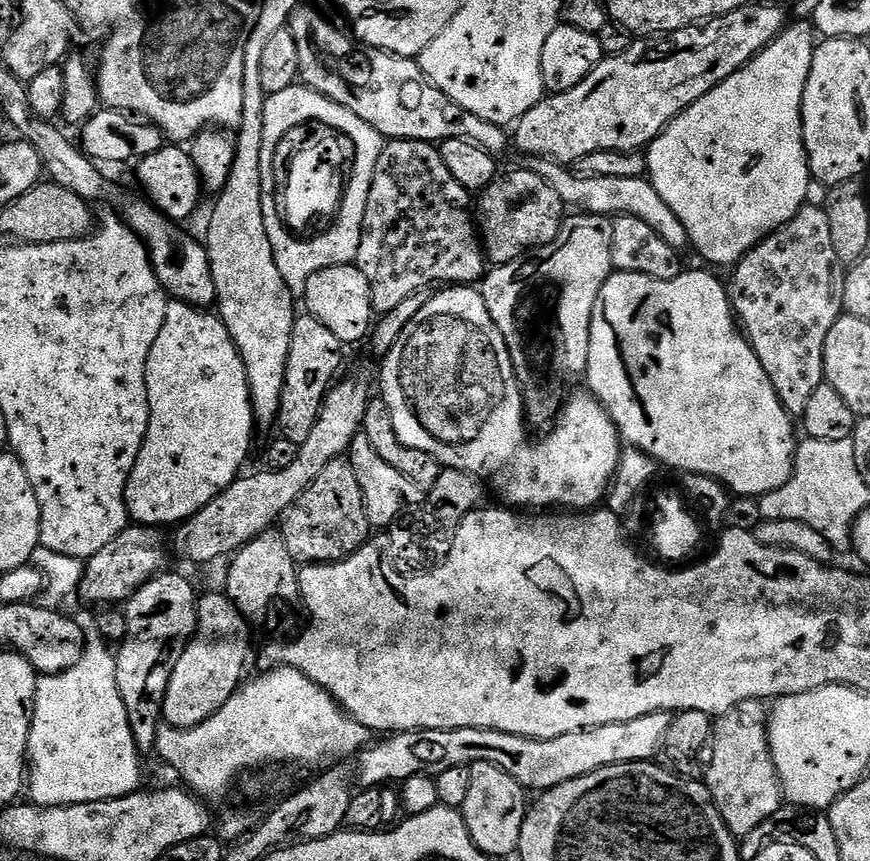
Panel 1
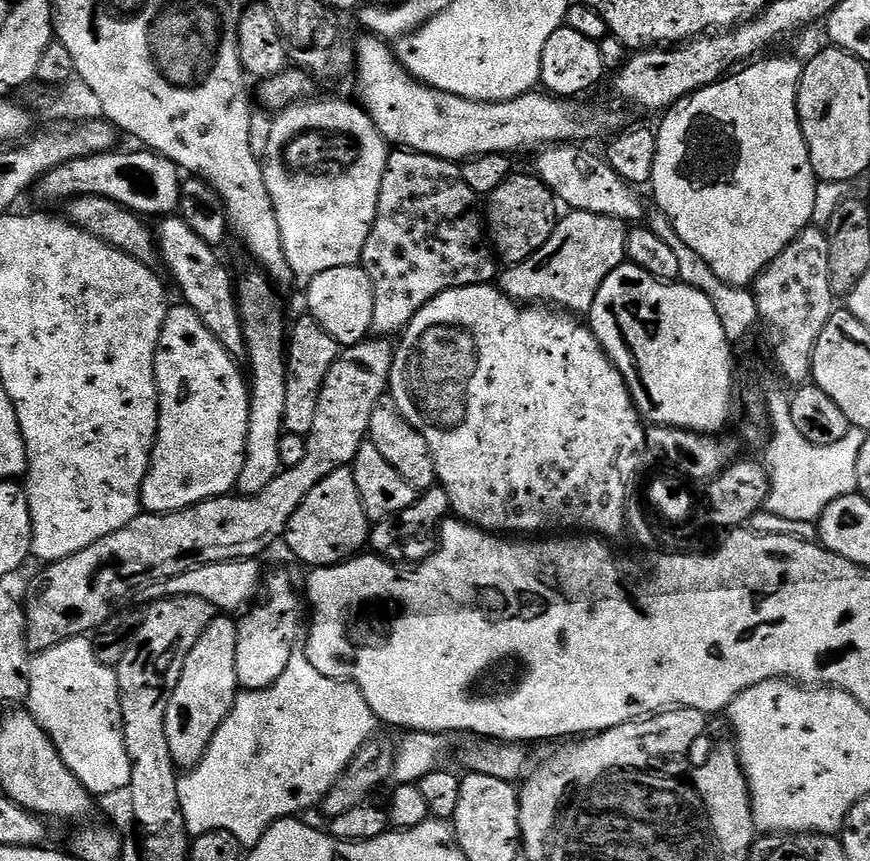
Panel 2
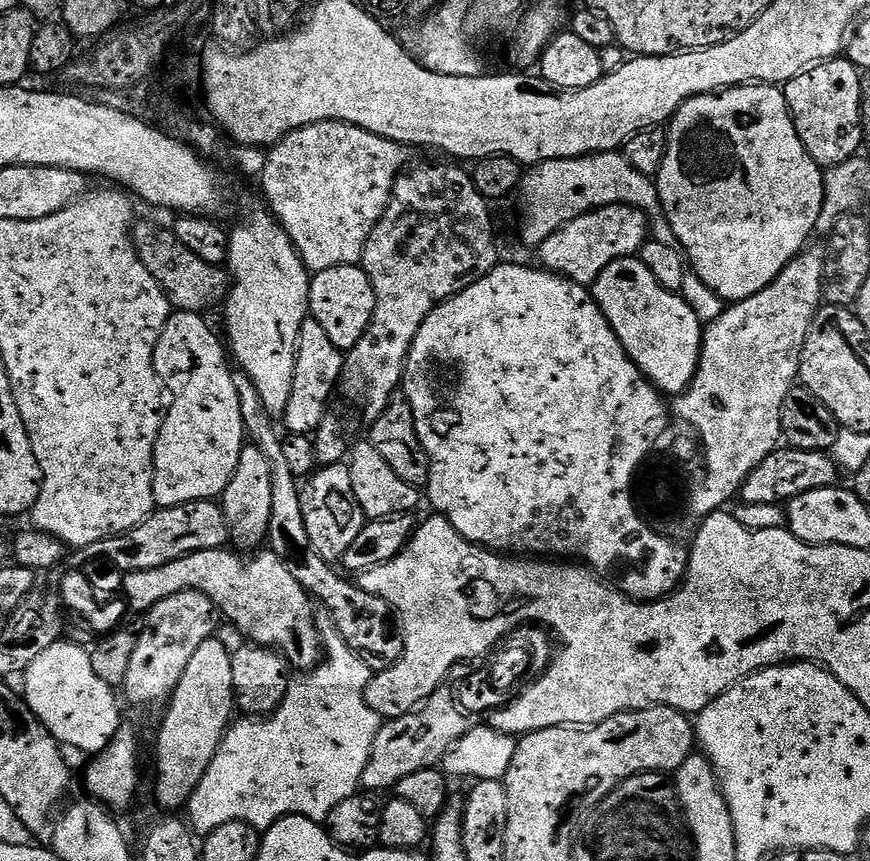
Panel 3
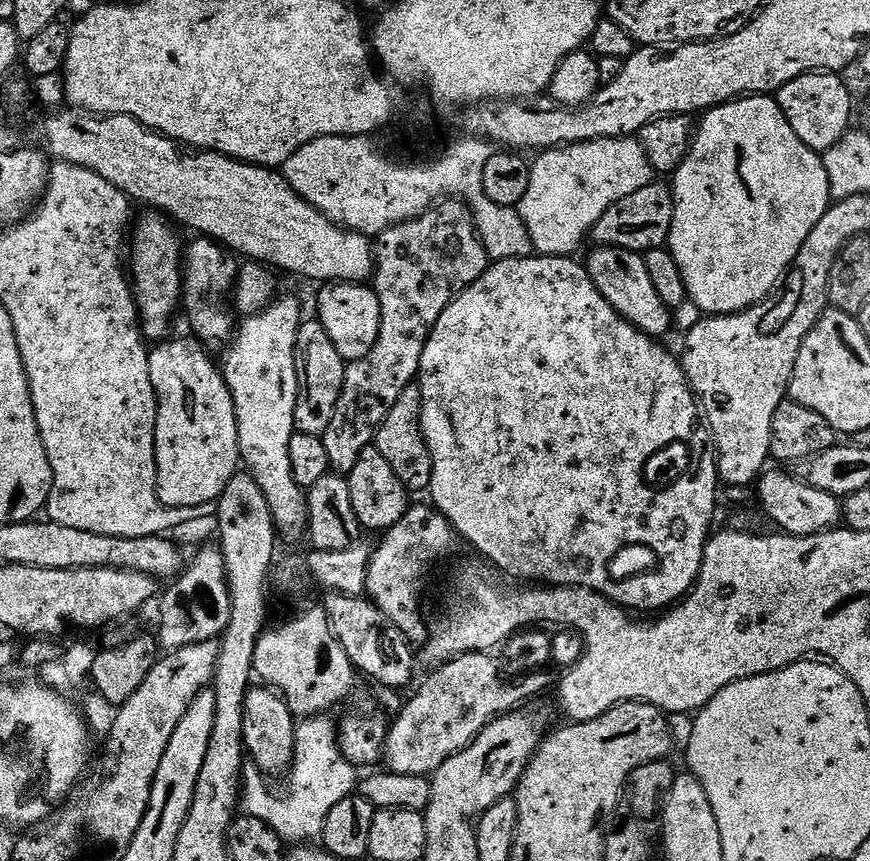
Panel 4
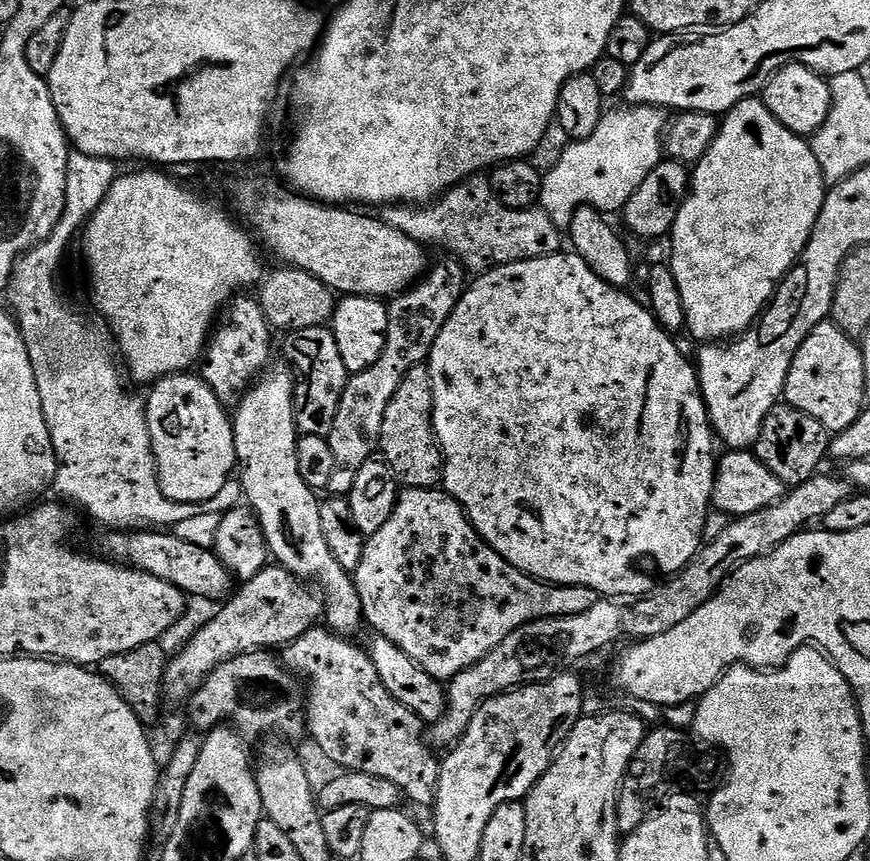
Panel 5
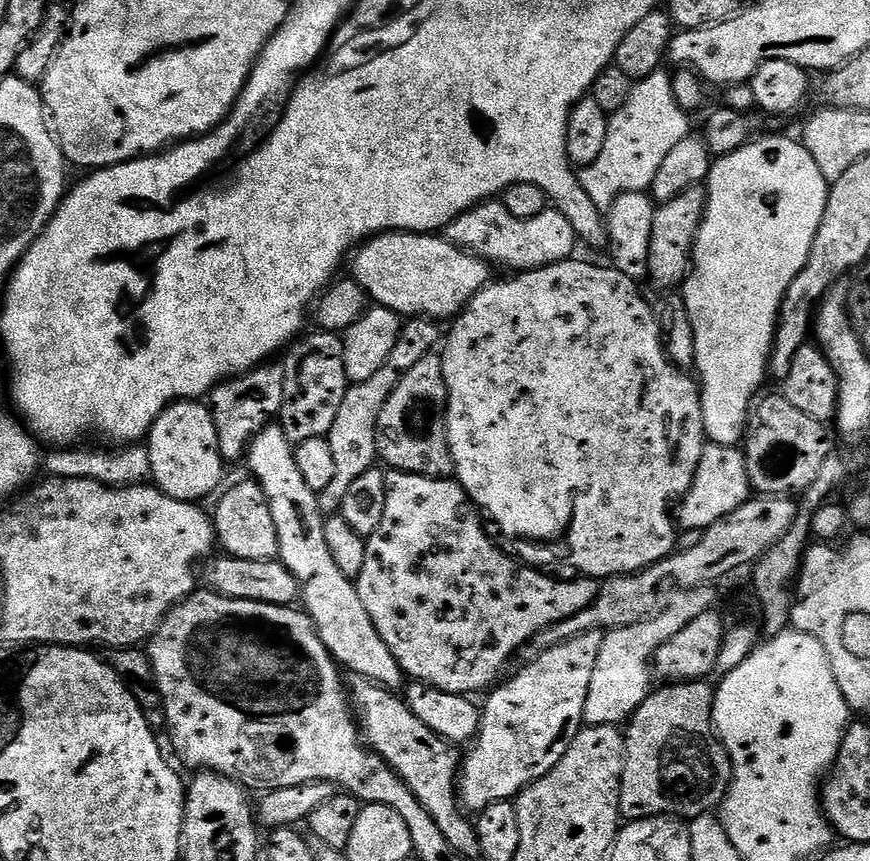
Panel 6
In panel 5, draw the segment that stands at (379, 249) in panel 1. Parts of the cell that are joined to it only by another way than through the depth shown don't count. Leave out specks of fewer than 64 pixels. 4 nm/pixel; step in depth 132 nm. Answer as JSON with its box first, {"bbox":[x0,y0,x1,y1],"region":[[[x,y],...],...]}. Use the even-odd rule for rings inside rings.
{"bbox":[327,258,466,497],"region":[[[446,258],[431,265],[412,287],[391,297],[388,305],[388,329],[386,346],[382,358],[361,372],[353,372],[342,390],[342,402],[338,402],[338,414],[334,414],[334,426],[328,435],[330,450],[334,453],[334,475],[331,476],[327,491],[334,496],[347,497],[354,486],[358,470],[377,455],[382,434],[382,418],[386,418],[386,406],[394,398],[394,390],[414,366],[425,363],[432,352],[446,318],[458,306],[466,287],[466,269],[459,260]]]}

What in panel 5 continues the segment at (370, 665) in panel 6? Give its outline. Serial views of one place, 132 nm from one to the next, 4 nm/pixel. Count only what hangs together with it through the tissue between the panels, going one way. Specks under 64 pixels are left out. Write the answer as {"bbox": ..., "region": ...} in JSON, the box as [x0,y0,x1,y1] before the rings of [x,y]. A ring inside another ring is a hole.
{"bbox":[232,370,365,637],"region":[[[268,370],[249,388],[234,409],[232,429],[236,443],[236,458],[239,464],[238,480],[244,487],[244,496],[264,531],[264,540],[268,544],[271,559],[287,572],[292,572],[299,580],[311,582],[322,593],[324,602],[323,619],[327,627],[337,636],[355,637],[360,624],[365,623],[362,610],[362,598],[356,589],[355,579],[338,566],[334,554],[330,554],[330,546],[326,546],[326,537],[322,534],[322,517],[318,515],[320,500],[317,493],[306,482],[302,482],[302,474],[298,474],[298,446],[296,441],[296,412],[292,409],[292,399],[296,397],[296,382],[291,371],[272,372]]]}

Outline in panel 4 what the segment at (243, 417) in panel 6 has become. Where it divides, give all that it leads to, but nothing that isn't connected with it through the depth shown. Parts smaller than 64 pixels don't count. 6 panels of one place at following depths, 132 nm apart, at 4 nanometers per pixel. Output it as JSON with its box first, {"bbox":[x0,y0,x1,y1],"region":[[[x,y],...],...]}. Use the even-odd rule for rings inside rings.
{"bbox":[182,235,241,353],"region":[[[197,235],[192,239],[196,240],[190,241],[189,244],[187,241],[186,251],[182,256],[187,268],[182,276],[182,308],[183,311],[188,311],[188,320],[192,323],[191,335],[199,340],[209,353],[223,353],[232,343],[238,324],[235,319],[232,321],[233,313],[228,313],[223,308],[224,300],[220,296],[226,295],[227,292],[229,295],[235,289],[241,261],[236,253],[209,236]]]}

